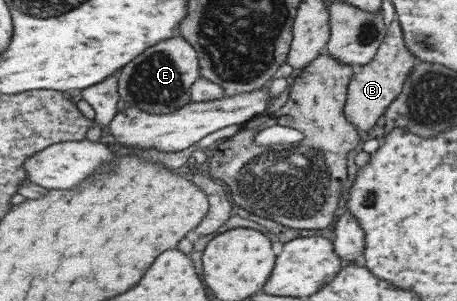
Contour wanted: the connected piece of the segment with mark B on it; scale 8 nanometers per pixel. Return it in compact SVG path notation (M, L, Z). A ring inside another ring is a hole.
M394 18L386 26L386 34L377 48L374 58L363 67L353 70L348 85L348 102L344 105L344 118L359 130L370 131L375 127L379 116L393 102L412 71L415 58L405 48L398 19Z

